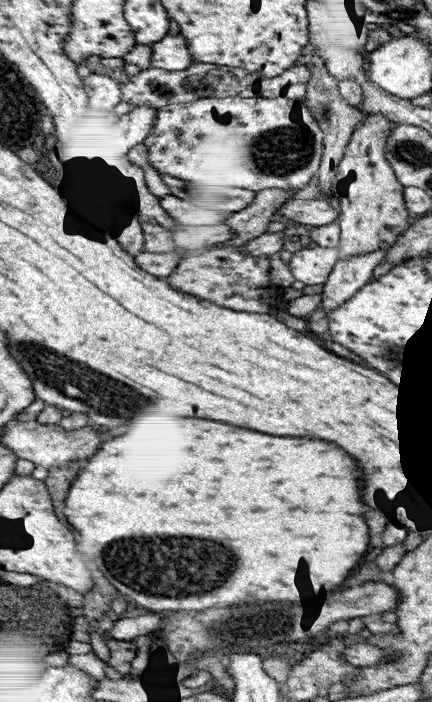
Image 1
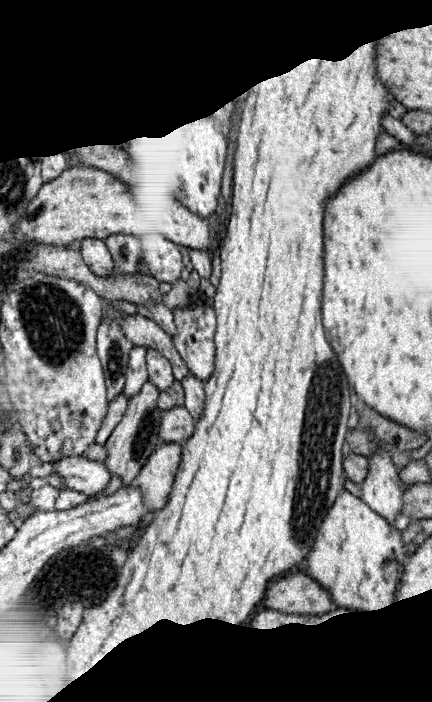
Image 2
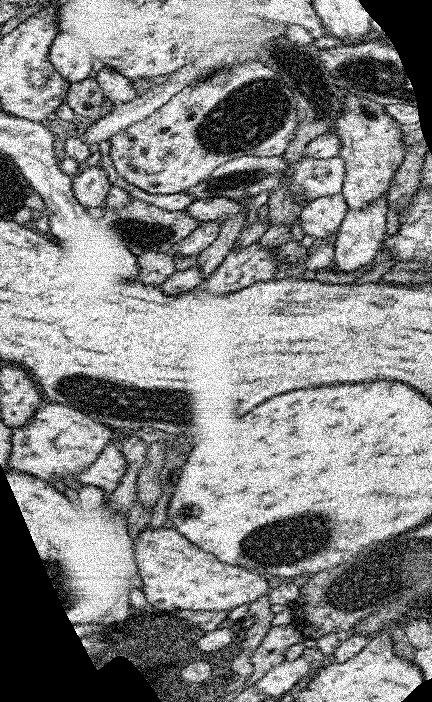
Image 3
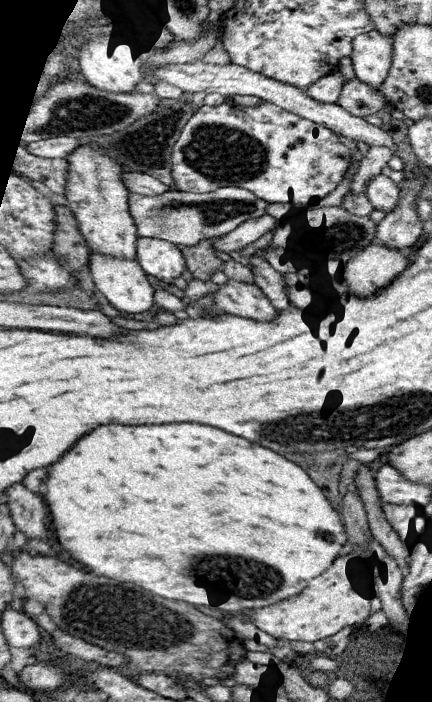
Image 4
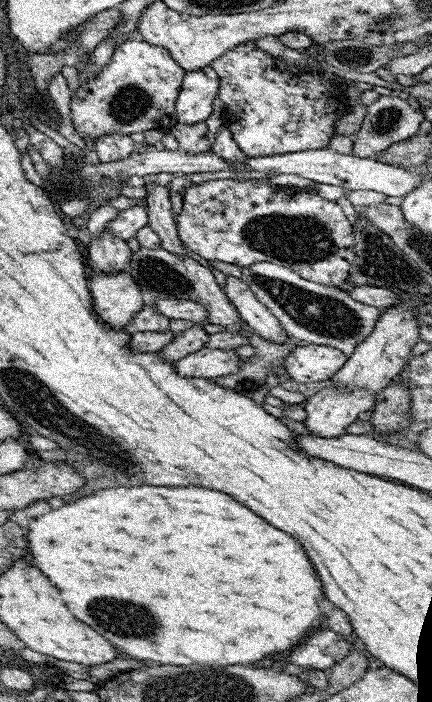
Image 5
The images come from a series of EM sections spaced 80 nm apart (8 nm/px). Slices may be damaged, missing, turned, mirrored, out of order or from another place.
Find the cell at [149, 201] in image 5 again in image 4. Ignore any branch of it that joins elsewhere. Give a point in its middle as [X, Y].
[376, 158]

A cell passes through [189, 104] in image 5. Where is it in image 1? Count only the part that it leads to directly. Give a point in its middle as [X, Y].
[144, 13]

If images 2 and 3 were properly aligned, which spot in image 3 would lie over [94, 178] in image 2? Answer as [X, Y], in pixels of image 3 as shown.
[394, 149]

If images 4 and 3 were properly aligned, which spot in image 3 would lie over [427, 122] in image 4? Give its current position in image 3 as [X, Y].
[29, 128]

